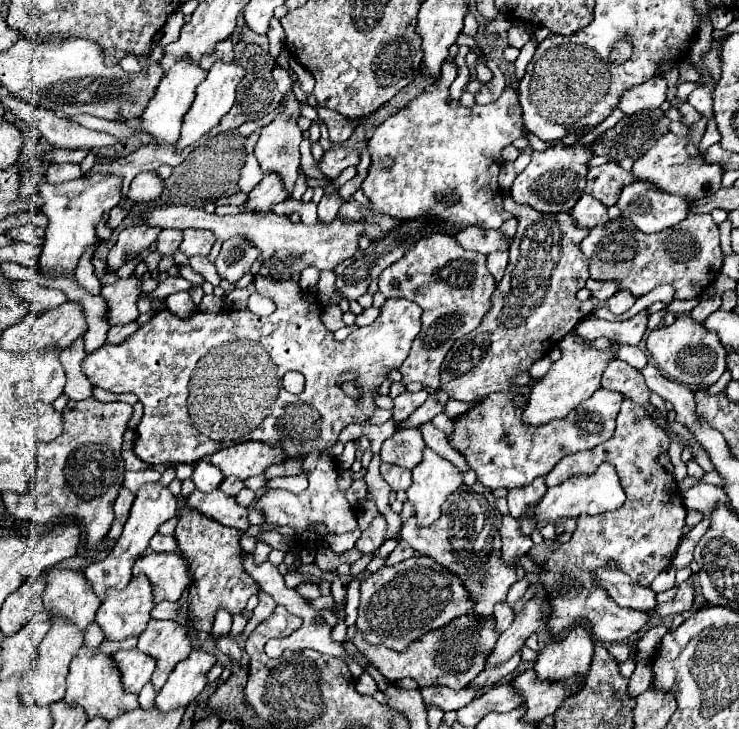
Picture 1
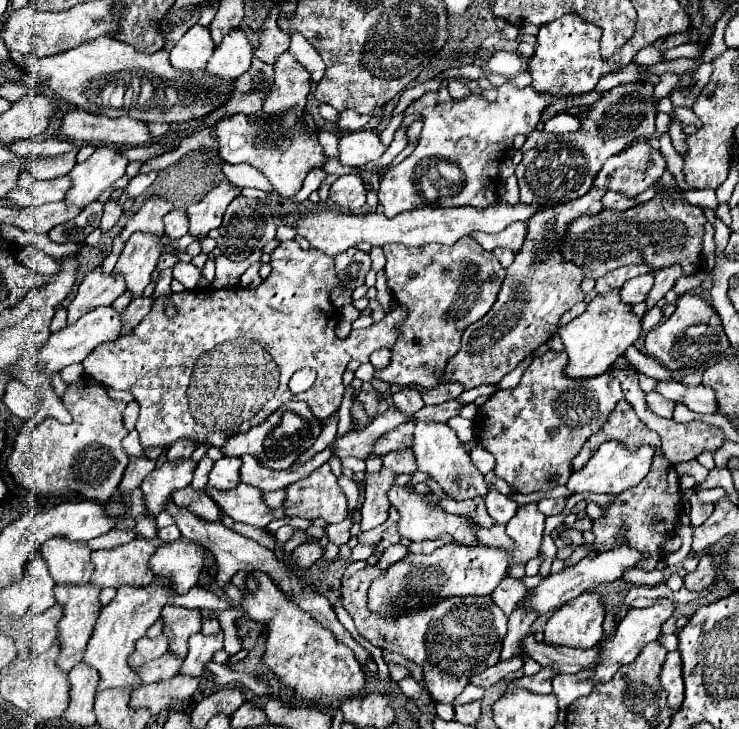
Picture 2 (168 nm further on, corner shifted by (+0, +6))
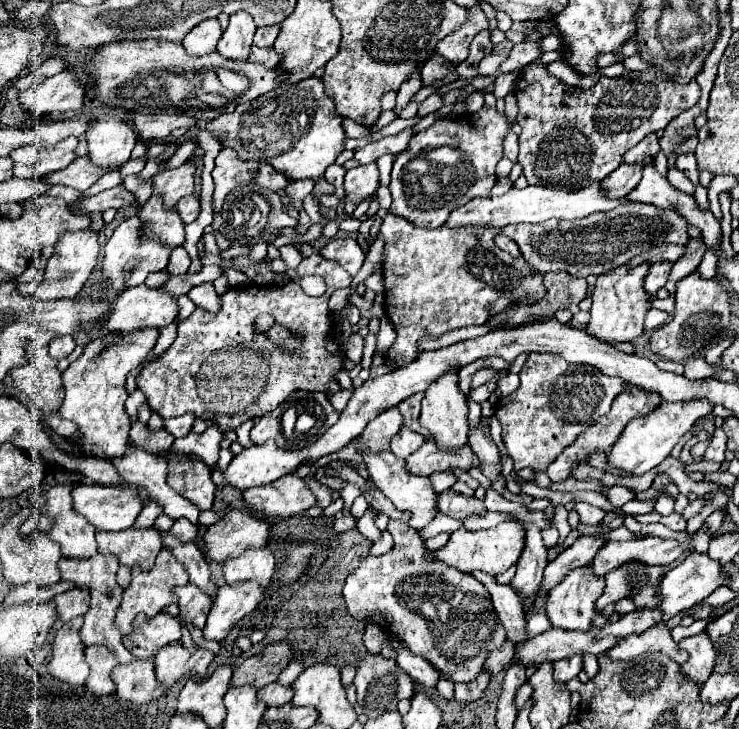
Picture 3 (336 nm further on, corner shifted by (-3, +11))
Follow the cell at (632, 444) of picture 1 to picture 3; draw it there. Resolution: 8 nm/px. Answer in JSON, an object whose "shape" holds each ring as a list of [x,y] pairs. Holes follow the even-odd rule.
{"shape":[[[636,386],[626,388],[626,392],[620,394],[620,396],[614,400],[612,410],[610,410],[604,418],[596,420],[596,422],[594,422],[582,436],[578,436],[578,440],[576,440],[570,448],[566,448],[566,450],[552,462],[552,466],[548,466],[548,470],[546,470],[548,478],[550,478],[552,482],[562,482],[562,480],[568,478],[568,474],[570,474],[570,470],[572,470],[572,466],[574,466],[576,462],[586,462],[586,458],[592,456],[592,454],[596,454],[596,452],[608,452],[608,450],[612,448],[616,436],[620,436],[620,432],[624,430],[624,426],[626,426],[632,418],[648,416],[648,414],[654,410],[654,404],[656,404],[656,406],[660,404],[658,394],[644,392],[644,390],[636,388]]]}

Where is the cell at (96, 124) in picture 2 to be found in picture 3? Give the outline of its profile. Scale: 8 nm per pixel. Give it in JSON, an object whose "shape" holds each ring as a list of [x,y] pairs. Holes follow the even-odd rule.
{"shape":[[[136,114],[136,134],[142,140],[166,140],[174,128],[190,128],[196,120],[188,116],[144,116]]]}

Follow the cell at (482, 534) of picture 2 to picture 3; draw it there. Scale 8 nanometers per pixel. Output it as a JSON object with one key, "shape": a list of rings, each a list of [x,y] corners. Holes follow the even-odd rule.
{"shape":[[[444,490],[444,492],[438,494],[438,510],[442,514],[448,514],[448,516],[460,520],[460,522],[466,520],[472,514],[484,516],[488,512],[480,498],[462,496],[462,494],[456,494],[456,492],[450,492],[450,490]]]}

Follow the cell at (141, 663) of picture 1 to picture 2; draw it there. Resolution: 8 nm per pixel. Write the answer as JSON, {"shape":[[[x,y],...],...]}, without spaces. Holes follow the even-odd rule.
{"shape":[[[159,635],[155,639],[141,637],[135,643],[135,651],[129,657],[129,665],[131,665],[131,669],[137,669],[137,667],[141,667],[147,661],[165,655],[167,651],[169,651],[169,639],[165,635]]]}

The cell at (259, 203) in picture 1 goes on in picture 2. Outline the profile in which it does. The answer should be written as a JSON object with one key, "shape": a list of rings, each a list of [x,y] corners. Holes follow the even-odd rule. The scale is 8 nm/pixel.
{"shape":[[[303,109],[303,113],[289,111],[283,115],[265,115],[263,111],[257,111],[255,115],[237,113],[223,117],[211,127],[219,143],[219,157],[231,163],[253,165],[269,179],[281,197],[293,197],[303,185],[307,173],[327,163],[327,157],[319,145],[317,131],[307,131],[305,115],[307,111]]]}

